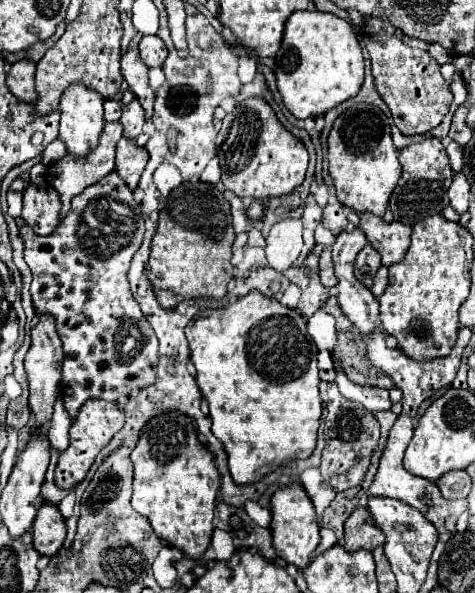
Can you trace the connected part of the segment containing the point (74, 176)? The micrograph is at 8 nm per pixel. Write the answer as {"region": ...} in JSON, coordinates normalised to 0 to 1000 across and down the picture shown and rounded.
{"region":[[[225,207],[221,218],[217,218],[217,228],[213,228],[213,238],[208,238],[204,251],[192,255],[179,268],[154,268],[149,261],[137,261],[128,272],[120,272],[120,275],[112,275],[112,278],[103,282],[103,305],[107,305],[107,312],[124,322],[128,342],[133,342],[133,349],[128,349],[128,366],[145,356],[145,342],[149,342],[149,336],[154,336],[158,329],[171,325],[179,315],[204,309],[217,295],[225,295],[225,292],[234,292],[234,288],[242,285],[242,248],[246,248],[246,238],[251,238],[255,231],[259,231],[259,214],[255,214],[255,207]]]}

